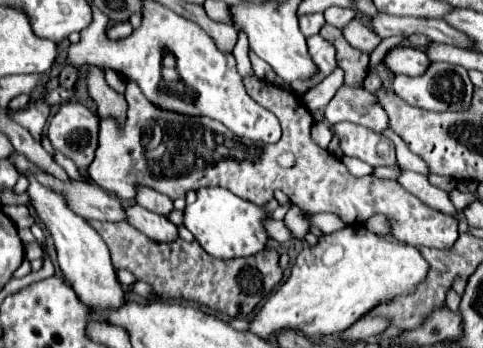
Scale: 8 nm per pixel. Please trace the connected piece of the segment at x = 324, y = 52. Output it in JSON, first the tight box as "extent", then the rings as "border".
{"extent":[307,36,337,78],"border":[[[311,36],[307,38],[307,46],[309,46],[309,54],[313,58],[313,62],[319,68],[319,78],[325,78],[327,74],[333,72],[333,68],[337,66],[337,58],[335,58],[335,48],[331,42],[323,40],[321,36]]]}

